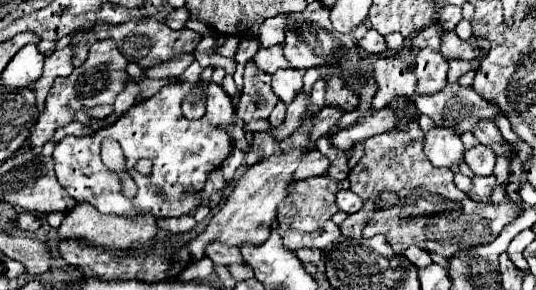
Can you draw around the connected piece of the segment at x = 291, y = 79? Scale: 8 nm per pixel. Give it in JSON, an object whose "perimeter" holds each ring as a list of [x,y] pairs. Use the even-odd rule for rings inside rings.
{"perimeter":[[[278,69],[272,75],[272,91],[286,105],[294,101],[294,95],[302,89],[302,71],[298,69]]]}

